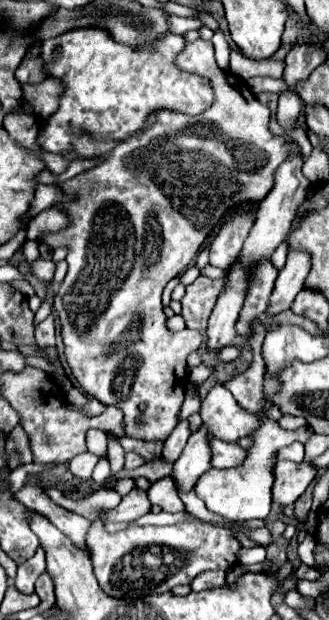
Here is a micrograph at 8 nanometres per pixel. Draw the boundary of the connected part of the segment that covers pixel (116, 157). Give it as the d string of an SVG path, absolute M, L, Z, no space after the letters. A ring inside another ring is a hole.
M210 41L188 43L175 63L184 71L208 79L214 91L212 107L198 117L172 111L156 113L136 137L106 153L104 163L62 183L66 193L78 195L76 201L60 205L68 211L72 223L68 229L42 239L50 247L68 247L68 273L54 297L54 309L60 319L64 355L72 375L86 395L122 409L126 437L144 441L166 441L176 427L188 381L186 357L204 343L200 331L172 333L166 329L162 289L188 267L204 241L238 207L256 211L260 199L272 189L276 167L286 157L302 155L298 143L290 143L270 131L270 109L252 95L246 83L242 83L240 93L238 81L224 75L226 71L216 65ZM142 403L146 411L140 411Z

